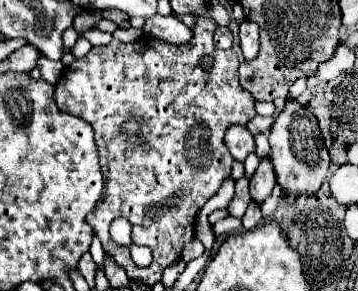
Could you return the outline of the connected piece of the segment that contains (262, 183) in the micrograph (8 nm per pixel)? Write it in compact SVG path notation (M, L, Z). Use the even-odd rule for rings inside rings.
M264 158L264 160L260 160L258 170L250 178L250 196L252 196L252 200L256 204L262 204L270 196L274 186L276 186L276 174L272 172L270 160Z

